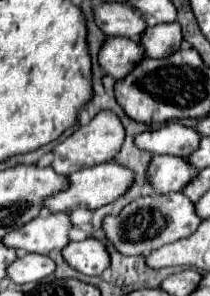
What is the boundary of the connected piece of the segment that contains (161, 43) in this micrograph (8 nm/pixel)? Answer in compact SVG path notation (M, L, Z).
M162 23L146 27L146 31L138 41L146 49L146 57L152 59L168 57L170 53L178 51L178 47L182 45L182 31L178 23Z

